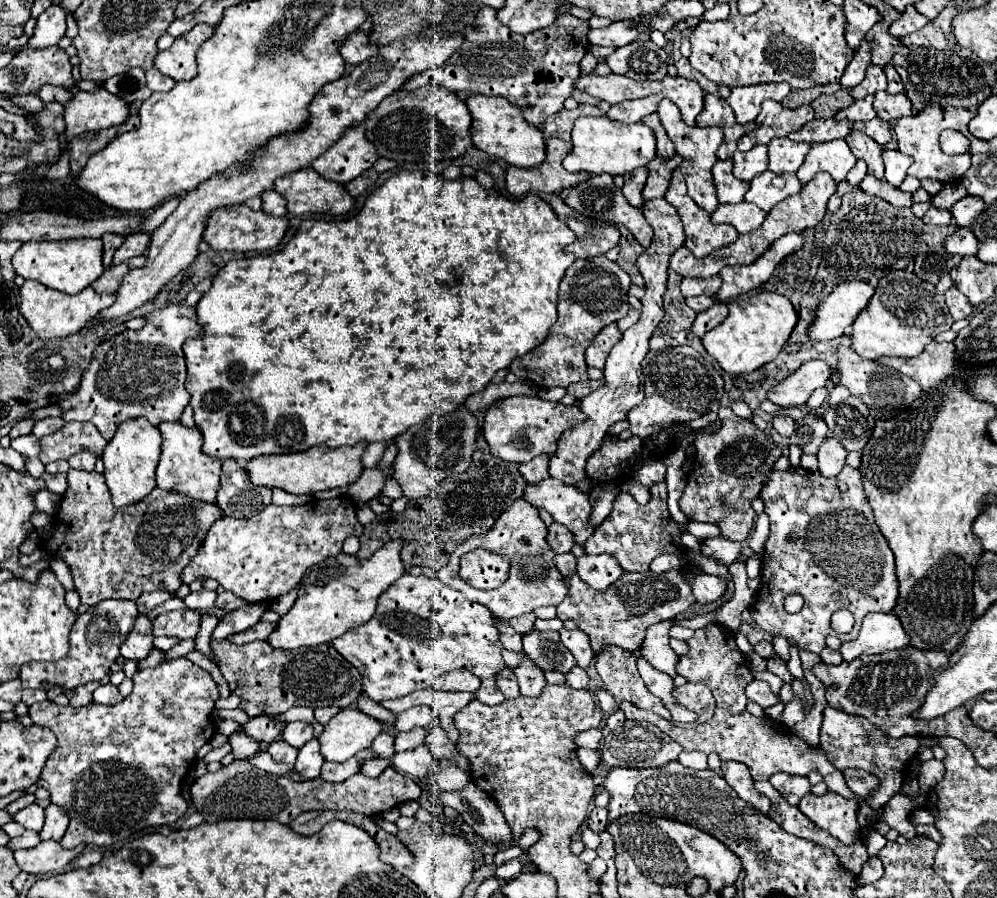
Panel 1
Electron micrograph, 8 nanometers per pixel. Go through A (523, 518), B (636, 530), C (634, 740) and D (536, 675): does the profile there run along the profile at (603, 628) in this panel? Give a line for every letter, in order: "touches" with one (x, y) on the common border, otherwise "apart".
A: touches (561, 578)
B: touches (636, 572)
C: apart
D: apart

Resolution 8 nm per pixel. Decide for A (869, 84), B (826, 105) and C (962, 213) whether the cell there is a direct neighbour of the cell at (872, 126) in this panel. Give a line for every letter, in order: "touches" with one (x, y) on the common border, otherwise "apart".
A: apart
B: apart
C: apart

